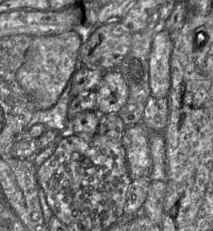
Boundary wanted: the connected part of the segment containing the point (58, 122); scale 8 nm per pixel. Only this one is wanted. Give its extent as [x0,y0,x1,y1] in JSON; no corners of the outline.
[24,81,72,135]

